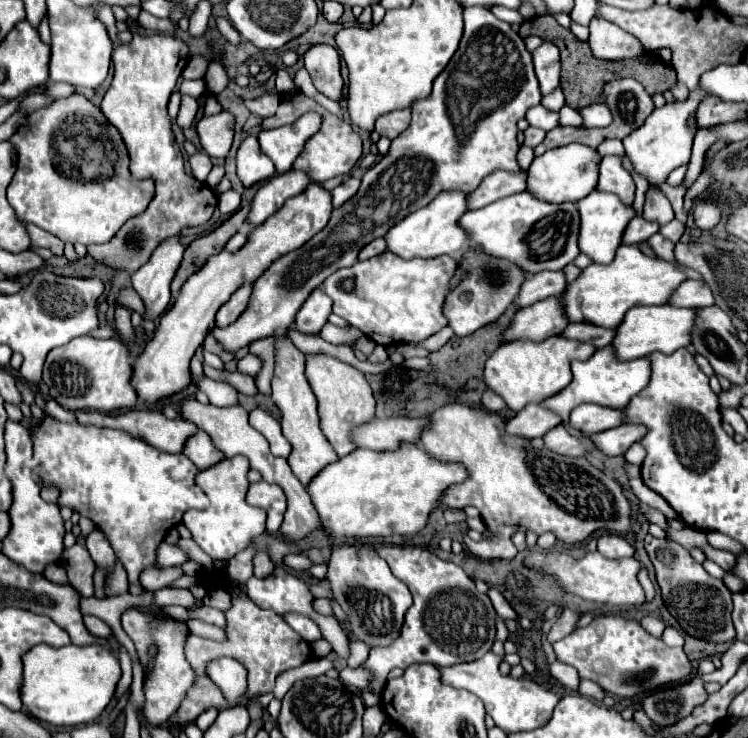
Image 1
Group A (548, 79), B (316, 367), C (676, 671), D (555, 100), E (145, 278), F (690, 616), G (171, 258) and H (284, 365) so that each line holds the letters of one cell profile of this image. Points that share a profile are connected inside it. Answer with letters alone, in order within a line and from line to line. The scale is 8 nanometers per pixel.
A
B
C
D
E G
F
H

